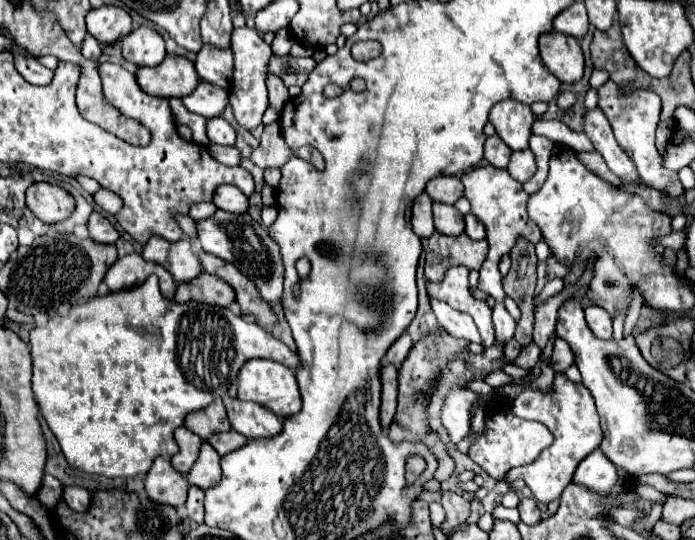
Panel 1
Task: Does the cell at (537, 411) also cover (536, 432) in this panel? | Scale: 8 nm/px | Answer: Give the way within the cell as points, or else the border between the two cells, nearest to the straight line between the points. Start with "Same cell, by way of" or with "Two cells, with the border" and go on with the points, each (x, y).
Two cells, with the border (517, 467), (533, 463), (538, 458), (538, 455), (552, 444), (553, 435), (543, 423), (522, 419), (514, 415), (511, 410), (510, 401)

